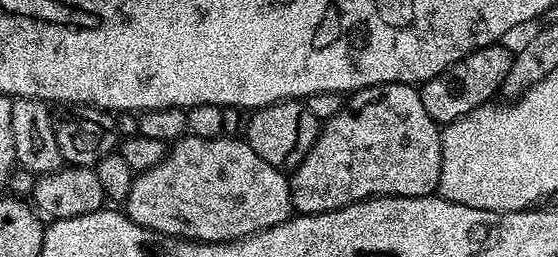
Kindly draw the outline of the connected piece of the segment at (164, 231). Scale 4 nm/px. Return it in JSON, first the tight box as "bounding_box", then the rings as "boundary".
{"bounding_box":[123,135,294,241],"boundary":[[[186,135],[172,142],[170,149],[173,150],[158,165],[134,176],[123,211],[135,223],[166,237],[180,237],[182,241],[237,241],[294,216],[289,177],[278,166],[259,159],[248,141],[228,135],[211,139]]]}

